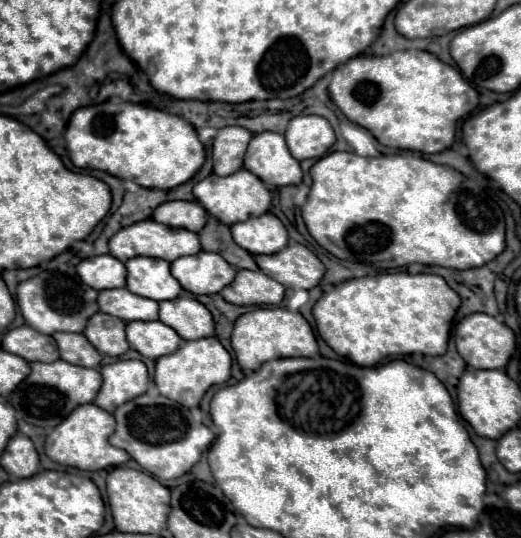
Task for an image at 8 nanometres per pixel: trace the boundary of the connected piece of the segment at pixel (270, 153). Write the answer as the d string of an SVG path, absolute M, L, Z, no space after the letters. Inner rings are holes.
M266 131L254 135L244 157L244 169L250 169L256 177L274 187L302 183L300 163L290 155L284 135L280 133Z

